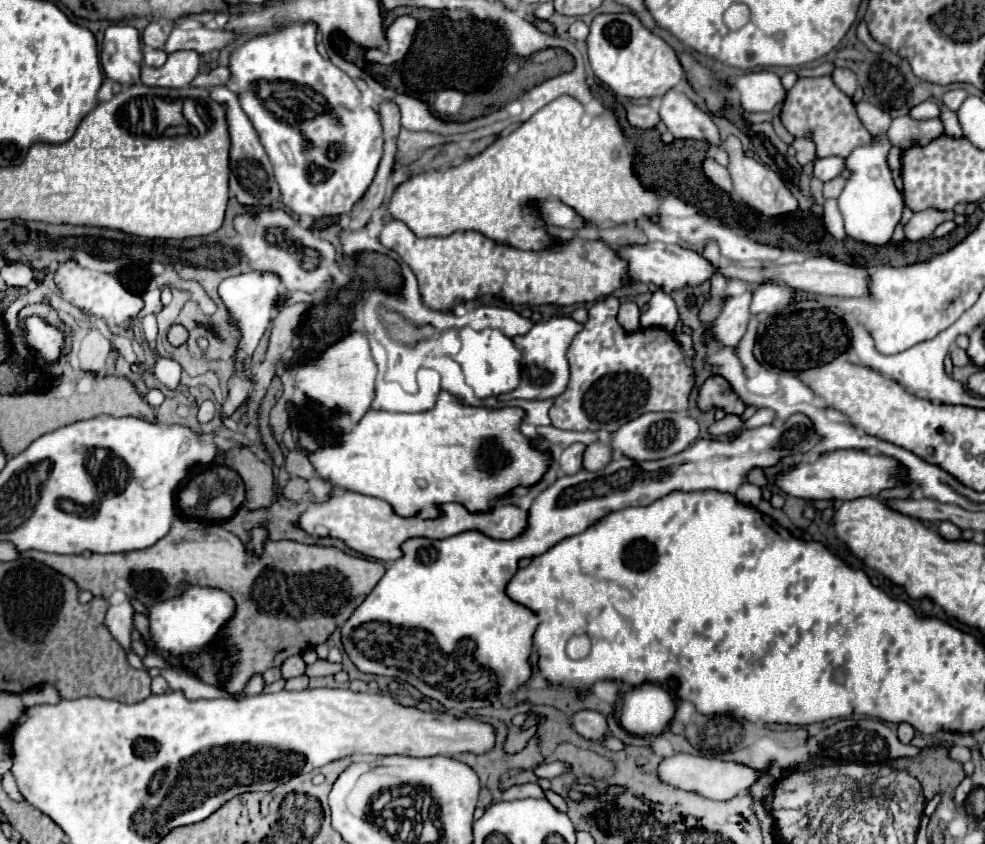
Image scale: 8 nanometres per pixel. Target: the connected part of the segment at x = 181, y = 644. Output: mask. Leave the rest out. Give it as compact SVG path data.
M186 586L182 596L158 602L150 606L148 612L150 612L150 636L156 642L158 652L180 668L180 660L184 654L192 656L196 652L202 652L208 644L214 642L218 630L234 614L234 600L224 590Z

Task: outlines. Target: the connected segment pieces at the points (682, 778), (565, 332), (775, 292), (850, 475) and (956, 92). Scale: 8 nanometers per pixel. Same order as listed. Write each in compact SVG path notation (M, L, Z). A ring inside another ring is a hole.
M674 754L658 766L658 776L662 782L672 784L682 790L698 792L712 800L730 800L738 794L746 794L750 790L750 786L756 780L760 780L764 774L768 774L768 770L756 770L756 768L750 768L740 762L724 762L718 758L692 756L692 754Z
M554 316L550 320L536 322L526 336L516 336L514 342L520 346L520 352L524 354L524 362L520 368L520 386L508 394L500 394L498 400L546 400L560 396L568 386L568 360L566 350L572 342L572 338L582 330L582 324L568 318L568 316Z
M758 284L754 288L754 300L752 300L752 306L750 310L754 314L760 314L760 312L772 312L776 306L784 306L792 300L796 292L790 290L790 288L784 288L780 284Z
M836 450L822 454L814 464L798 464L780 474L778 486L804 500L854 500L864 496L878 496L882 490L908 482L904 466L884 454L868 454L864 450Z
M954 88L954 90L948 90L948 92L942 96L942 102L944 102L950 110L958 110L958 108L962 106L962 102L964 102L966 96L968 96L966 90L962 90L962 88Z

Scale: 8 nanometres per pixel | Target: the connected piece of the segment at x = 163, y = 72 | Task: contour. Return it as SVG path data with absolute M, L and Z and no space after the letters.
M176 50L168 54L168 60L160 68L142 66L142 84L164 86L164 88L184 88L188 86L200 68L200 54L194 50Z

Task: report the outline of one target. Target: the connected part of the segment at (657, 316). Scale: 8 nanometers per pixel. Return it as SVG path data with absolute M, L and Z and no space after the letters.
M660 288L652 294L652 300L648 304L648 310L643 312L640 316L640 324L642 326L660 326L660 328L666 328L666 330L674 330L676 324L678 324L678 310L676 310L676 304L674 300L664 294Z

